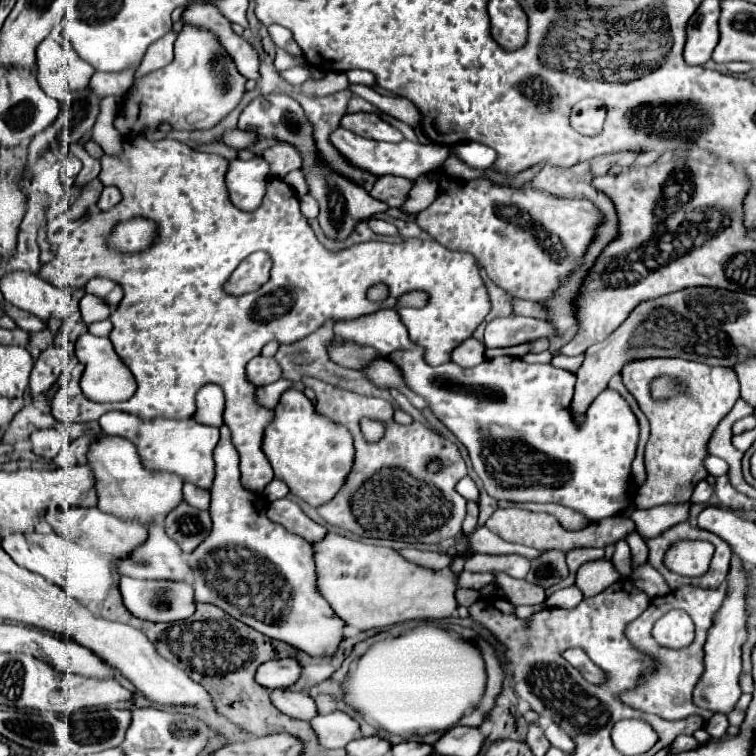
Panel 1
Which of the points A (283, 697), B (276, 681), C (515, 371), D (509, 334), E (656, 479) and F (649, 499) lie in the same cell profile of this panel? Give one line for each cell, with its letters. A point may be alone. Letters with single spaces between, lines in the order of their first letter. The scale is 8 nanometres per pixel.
A
B
C
D
E F

